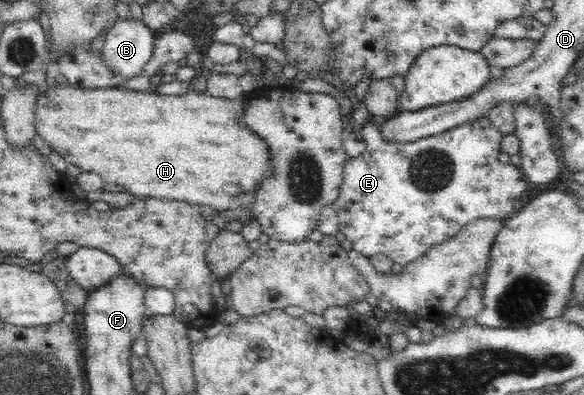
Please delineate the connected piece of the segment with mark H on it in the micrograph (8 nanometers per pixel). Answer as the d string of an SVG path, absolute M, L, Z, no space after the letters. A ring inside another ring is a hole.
M57 84L48 86L48 91L42 93L38 89L36 95L36 107L34 107L34 114L36 114L36 134L48 143L51 150L62 156L68 165L78 165L82 172L92 172L100 175L102 180L106 183L115 183L120 185L124 192L130 193L134 197L152 197L158 200L168 201L182 201L194 206L209 206L220 212L226 210L235 210L243 208L249 210L255 203L255 196L257 188L261 185L260 181L273 173L273 167L270 167L270 153L268 153L268 145L260 139L254 137L254 132L248 127L240 123L240 113L244 109L244 96L238 96L234 99L228 99L218 96L208 95L201 91L188 91L182 95L160 95L156 91L140 92L136 90L124 90L116 88L98 88L98 89L82 89L74 87L70 84Z

